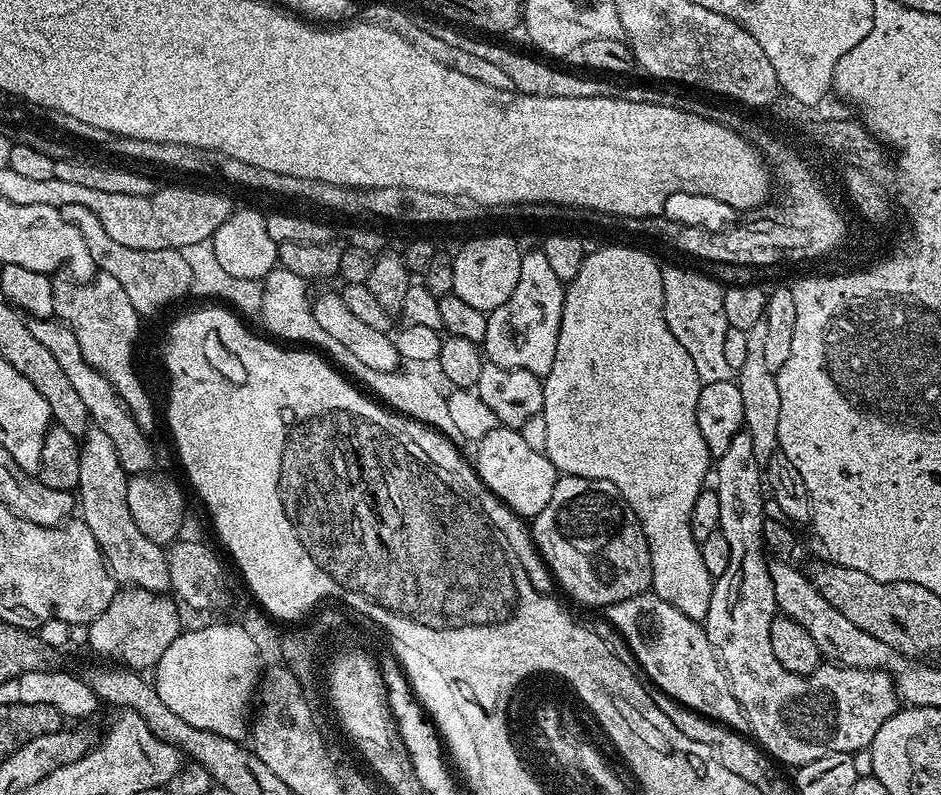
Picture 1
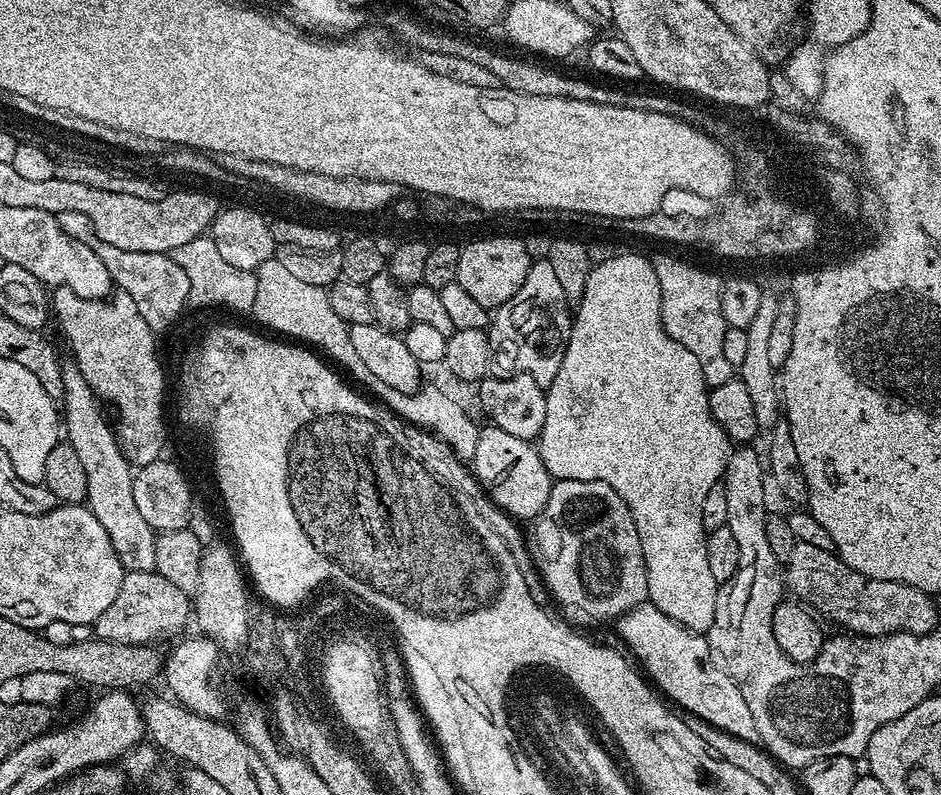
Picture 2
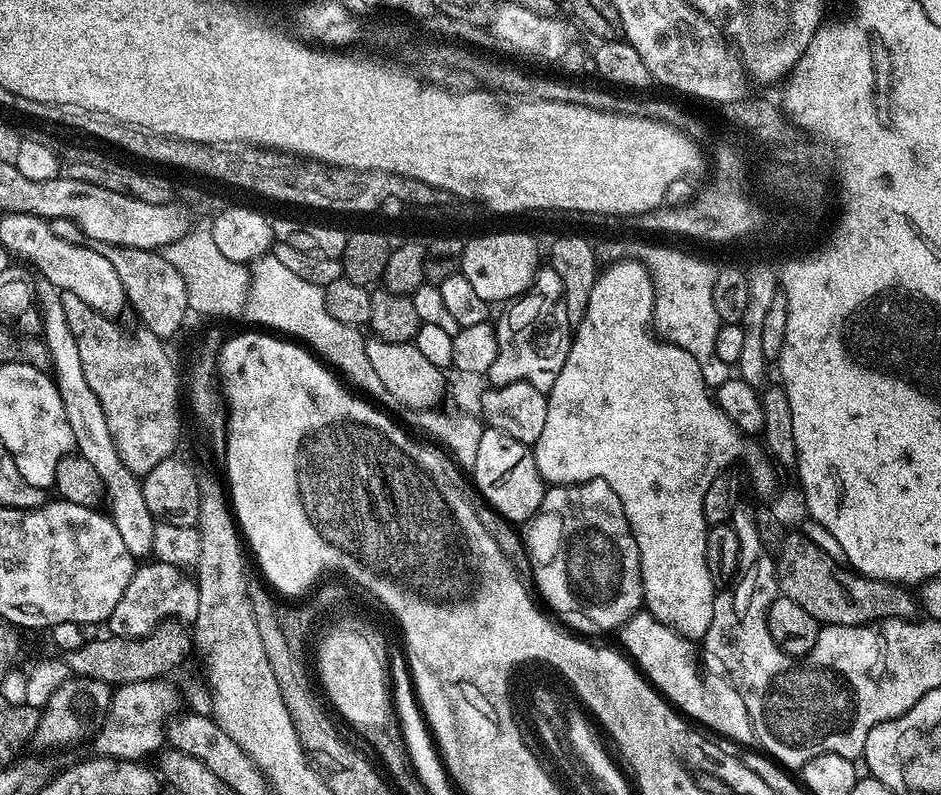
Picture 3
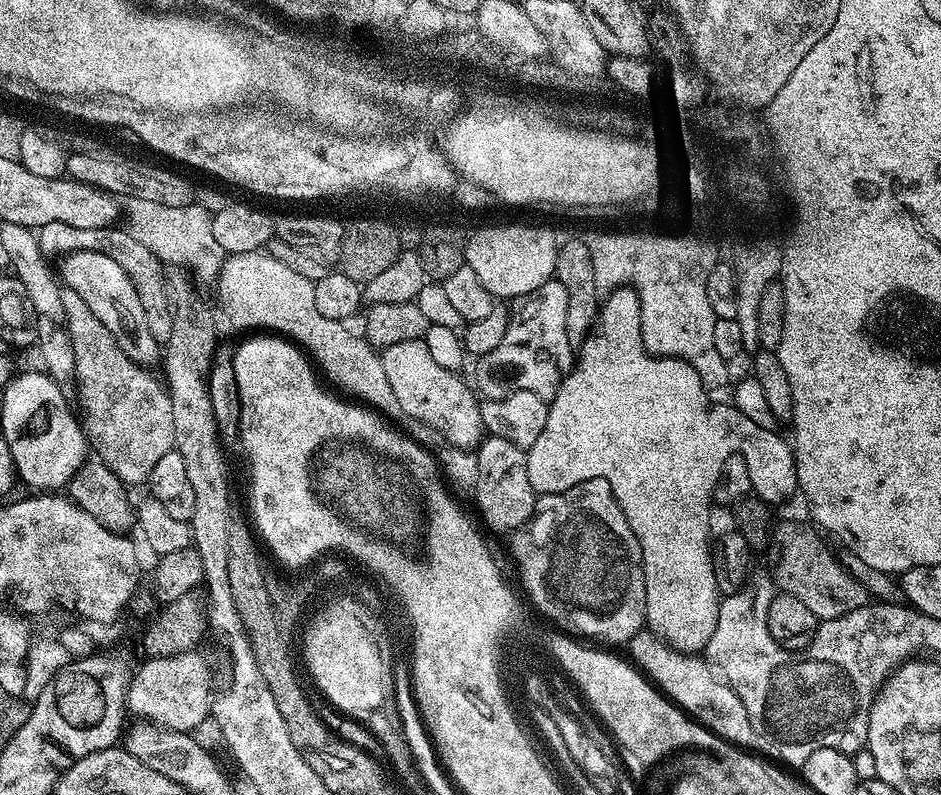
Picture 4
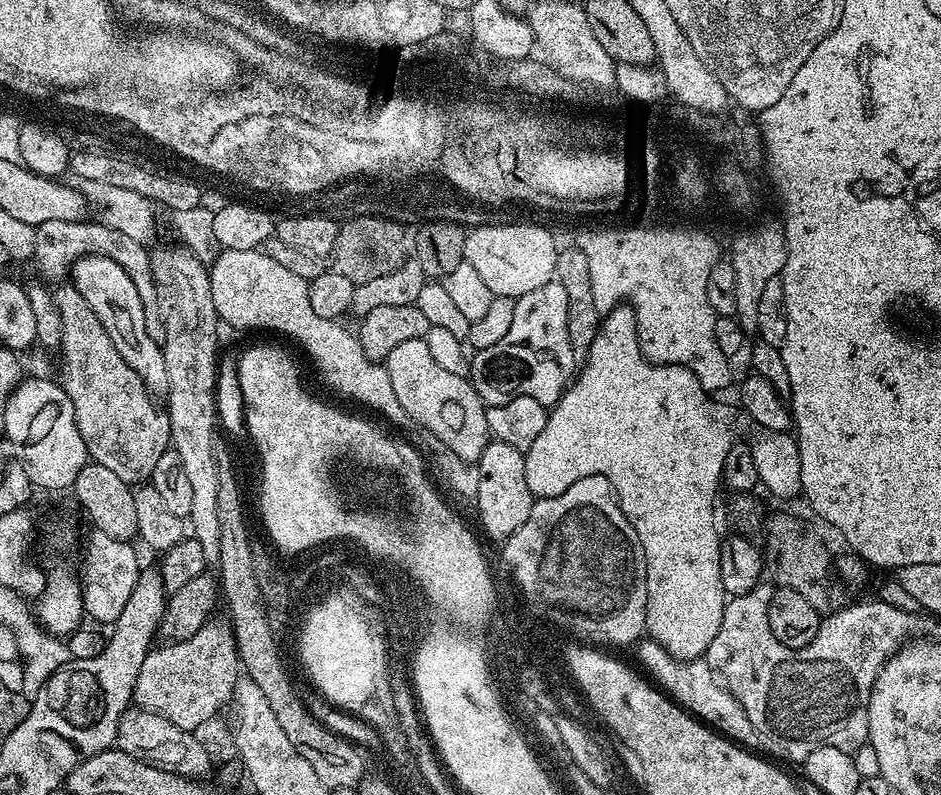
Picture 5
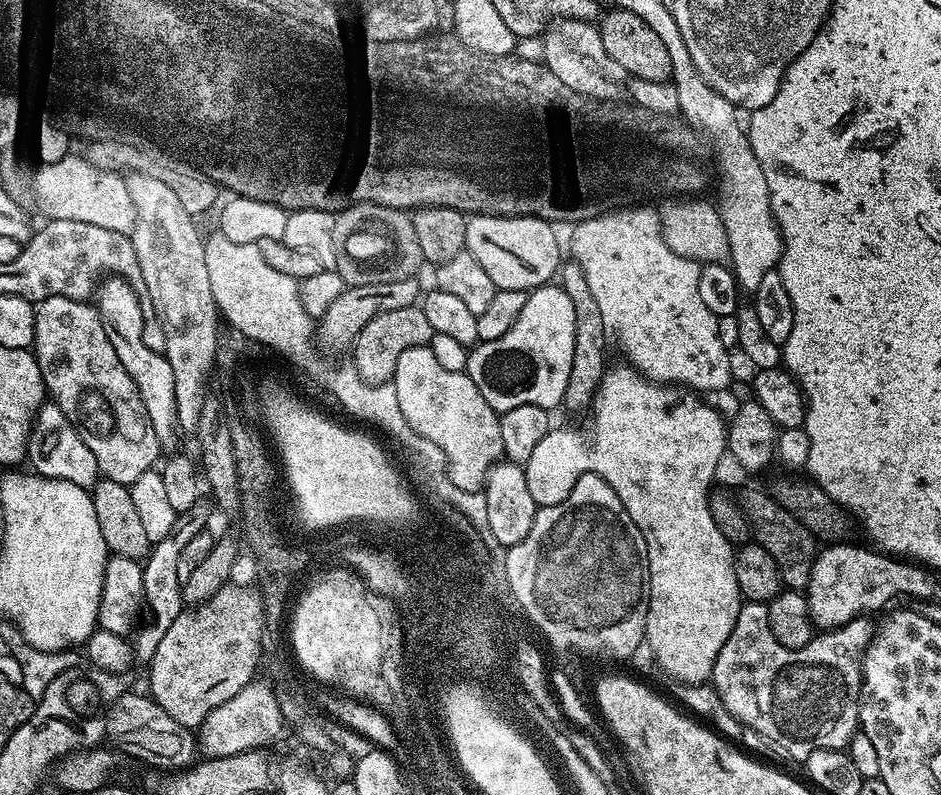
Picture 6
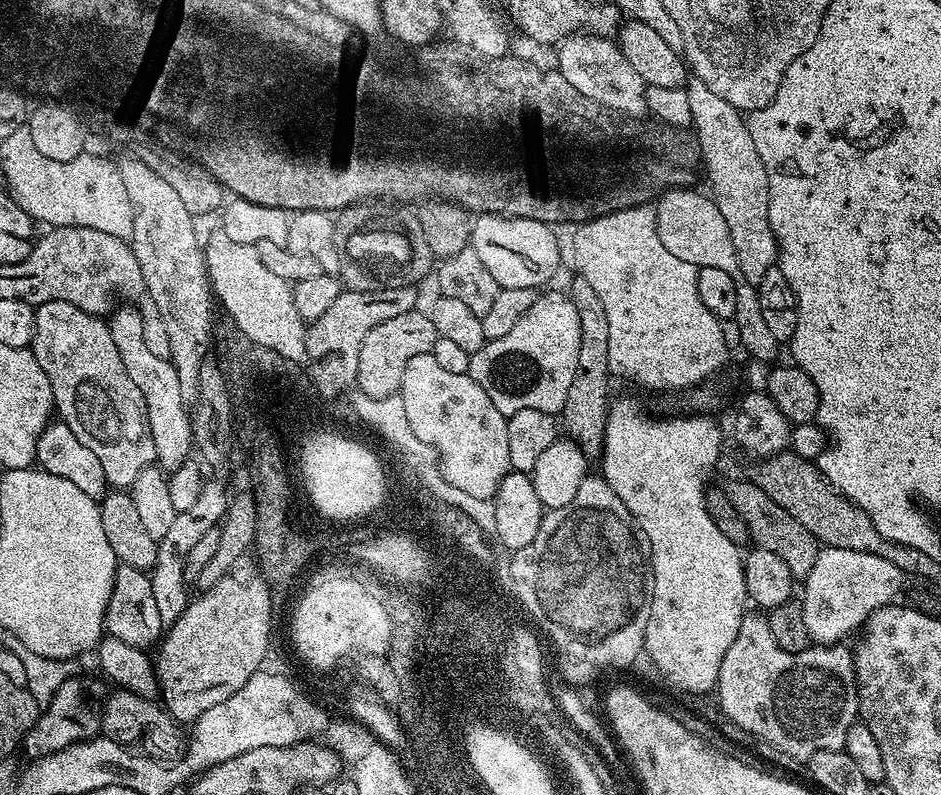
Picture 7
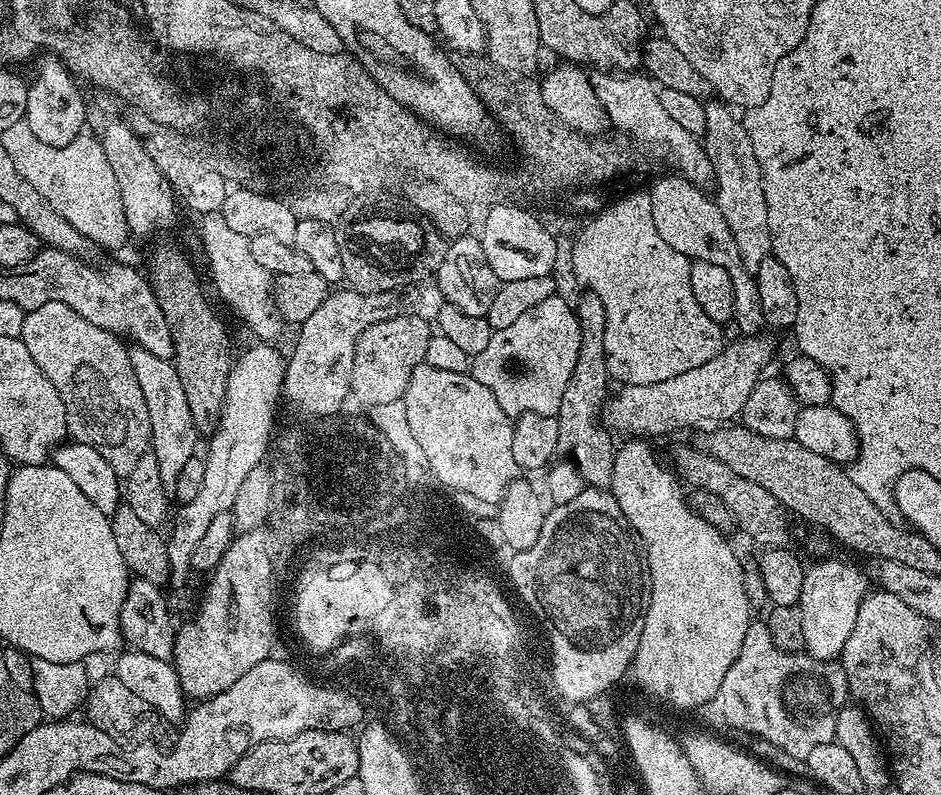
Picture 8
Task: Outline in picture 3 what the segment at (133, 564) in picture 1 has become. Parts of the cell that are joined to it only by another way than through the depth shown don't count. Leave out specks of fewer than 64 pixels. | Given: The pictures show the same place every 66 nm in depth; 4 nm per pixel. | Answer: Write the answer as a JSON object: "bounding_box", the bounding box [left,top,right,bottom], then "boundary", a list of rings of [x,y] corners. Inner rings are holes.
{"bounding_box":[36,280,154,558],"boundary":[[[36,280],[36,302],[40,306],[40,323],[42,339],[48,348],[50,372],[56,381],[56,389],[62,398],[62,406],[66,406],[66,422],[70,422],[70,430],[74,433],[75,451],[90,466],[94,466],[98,478],[104,483],[106,508],[112,517],[114,526],[118,526],[118,534],[122,534],[122,542],[126,542],[126,550],[137,558],[144,558],[152,551],[154,540],[154,517],[146,506],[146,498],[141,477],[134,475],[118,458],[118,450],[114,440],[110,438],[109,427],[102,404],[90,390],[90,382],[86,382],[86,374],[82,371],[82,357],[78,355],[78,342],[74,342],[74,334],[70,330],[70,322],[66,322],[66,310],[62,310],[62,298],[59,288],[49,280]]]}

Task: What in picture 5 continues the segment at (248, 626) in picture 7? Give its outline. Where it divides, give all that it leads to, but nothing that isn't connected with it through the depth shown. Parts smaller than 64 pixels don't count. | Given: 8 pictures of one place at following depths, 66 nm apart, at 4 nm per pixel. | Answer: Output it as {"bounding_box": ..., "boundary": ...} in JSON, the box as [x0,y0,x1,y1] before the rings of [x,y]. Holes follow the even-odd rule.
{"bounding_box":[134,619,242,732],"boundary":[[[209,619],[208,623],[190,638],[179,642],[168,642],[159,648],[153,647],[148,657],[142,662],[142,670],[138,670],[134,700],[139,707],[165,716],[174,726],[185,728],[187,732],[196,732],[200,727],[232,699],[232,691],[236,688],[237,680],[242,676],[242,661],[240,649],[236,645],[236,634],[231,623]]]}

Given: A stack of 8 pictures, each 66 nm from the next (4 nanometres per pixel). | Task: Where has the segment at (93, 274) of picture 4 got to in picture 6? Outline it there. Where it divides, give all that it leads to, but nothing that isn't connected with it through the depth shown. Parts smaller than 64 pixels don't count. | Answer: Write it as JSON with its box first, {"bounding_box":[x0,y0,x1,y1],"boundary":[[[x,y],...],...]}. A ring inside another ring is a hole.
{"bounding_box":[94,275,178,450],"boundary":[[[105,275],[99,281],[94,292],[94,307],[100,316],[102,326],[106,330],[106,338],[110,338],[110,346],[114,346],[118,354],[118,362],[126,369],[126,374],[134,378],[134,386],[138,386],[138,394],[142,398],[142,406],[146,406],[146,414],[150,418],[150,426],[154,426],[154,434],[158,434],[161,449],[172,450],[178,437],[176,422],[176,403],[174,402],[174,370],[170,370],[170,362],[163,352],[150,350],[142,338],[144,319],[142,318],[141,293],[135,292],[130,282],[121,276]]]}

